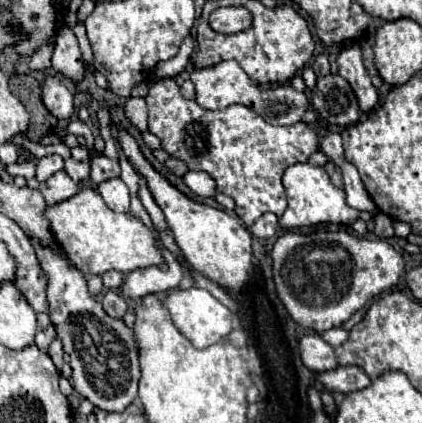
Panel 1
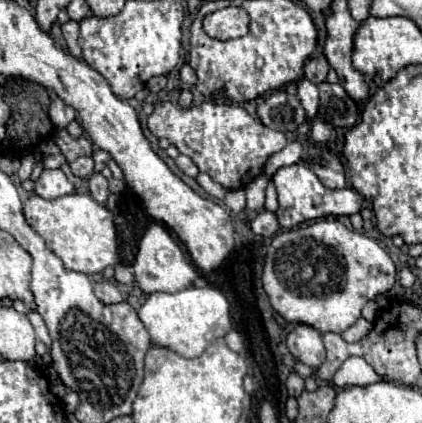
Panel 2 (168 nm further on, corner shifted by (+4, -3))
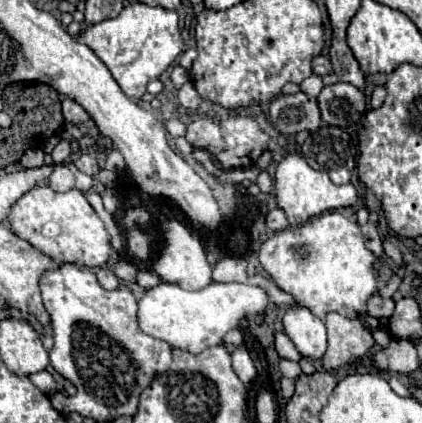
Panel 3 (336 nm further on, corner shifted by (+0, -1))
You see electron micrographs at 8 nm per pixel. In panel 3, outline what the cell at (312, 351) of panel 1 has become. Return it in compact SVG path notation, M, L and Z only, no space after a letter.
M292 307L284 315L284 331L308 359L322 359L326 353L326 327L306 307Z

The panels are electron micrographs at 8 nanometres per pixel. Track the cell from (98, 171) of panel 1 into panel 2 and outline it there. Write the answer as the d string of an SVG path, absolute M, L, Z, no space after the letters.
M94 173L94 175L90 177L90 195L94 197L96 203L106 205L106 199L108 199L108 181L106 181L104 175Z

